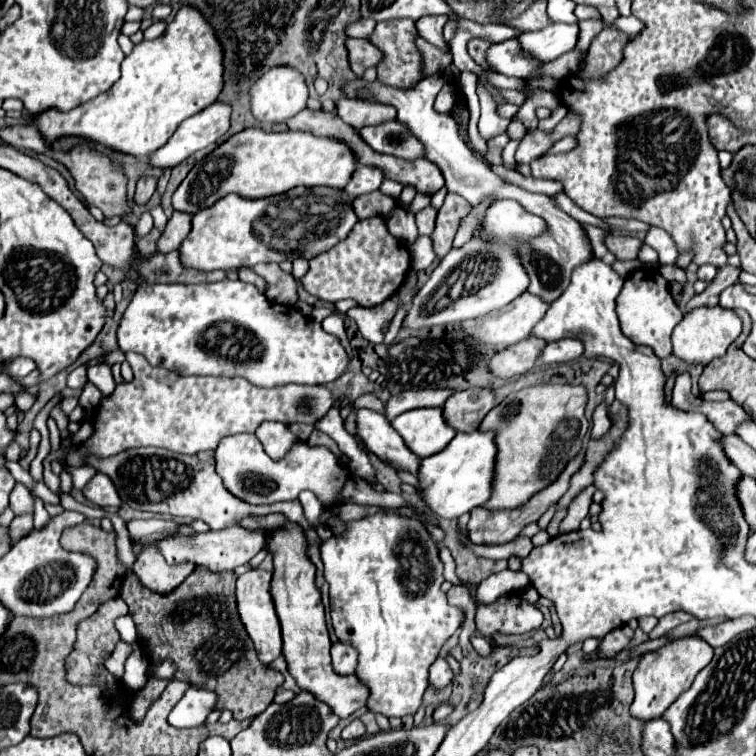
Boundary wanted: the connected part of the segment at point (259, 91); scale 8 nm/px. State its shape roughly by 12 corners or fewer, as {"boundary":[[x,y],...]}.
{"boundary":[[290,65],[252,83],[250,111],[264,125],[288,121],[308,101]]}

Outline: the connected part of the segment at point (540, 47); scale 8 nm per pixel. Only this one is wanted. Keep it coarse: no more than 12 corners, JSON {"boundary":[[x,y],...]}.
{"boundary":[[578,23],[522,33],[524,51],[546,63],[574,49]]}

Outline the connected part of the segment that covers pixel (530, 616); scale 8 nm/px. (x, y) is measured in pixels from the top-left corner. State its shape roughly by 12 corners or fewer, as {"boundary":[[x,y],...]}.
{"boundary":[[506,593],[494,603],[476,603],[482,637],[522,635],[542,625],[542,613]]}

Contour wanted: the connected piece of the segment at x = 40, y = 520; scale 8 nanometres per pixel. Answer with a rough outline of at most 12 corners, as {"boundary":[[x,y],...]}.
{"boundary":[[34,497],[34,527],[50,521],[42,499]]}

